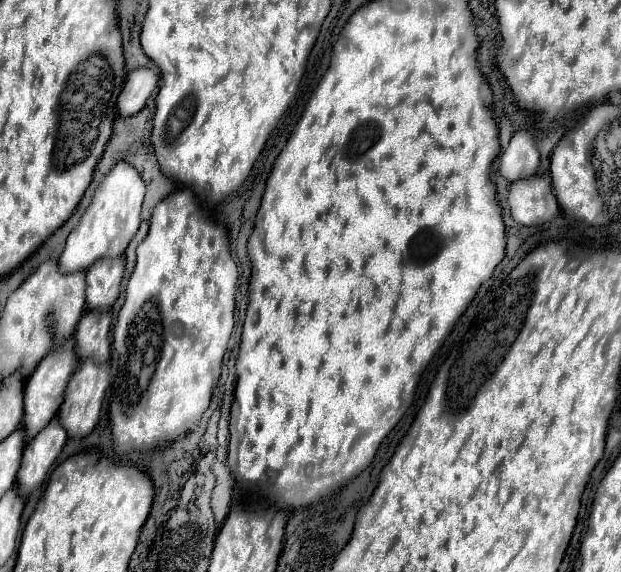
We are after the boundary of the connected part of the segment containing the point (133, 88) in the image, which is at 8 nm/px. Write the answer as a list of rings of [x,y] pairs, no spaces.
[[[137,68],[127,74],[125,88],[117,100],[117,108],[121,116],[133,116],[143,110],[147,98],[153,94],[157,86],[157,74],[151,68]]]

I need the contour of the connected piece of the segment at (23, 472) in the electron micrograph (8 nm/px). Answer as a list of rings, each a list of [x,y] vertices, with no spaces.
[[[53,418],[53,422],[49,422],[49,426],[45,426],[45,430],[41,430],[41,434],[37,434],[37,438],[25,446],[23,462],[17,472],[17,486],[21,490],[21,496],[29,496],[43,484],[65,442],[65,428],[61,422],[57,422],[57,418]]]

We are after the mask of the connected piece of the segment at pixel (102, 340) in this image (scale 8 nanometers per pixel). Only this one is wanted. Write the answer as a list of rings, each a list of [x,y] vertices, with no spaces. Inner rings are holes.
[[[109,310],[85,312],[75,330],[77,356],[81,360],[83,358],[93,358],[97,362],[109,360],[109,350],[111,350],[109,334],[111,334],[111,312]]]

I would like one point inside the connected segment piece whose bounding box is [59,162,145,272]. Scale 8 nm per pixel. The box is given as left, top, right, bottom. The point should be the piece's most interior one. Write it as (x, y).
(106, 228)

